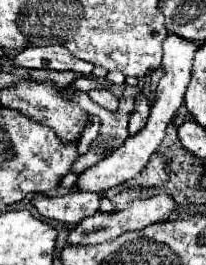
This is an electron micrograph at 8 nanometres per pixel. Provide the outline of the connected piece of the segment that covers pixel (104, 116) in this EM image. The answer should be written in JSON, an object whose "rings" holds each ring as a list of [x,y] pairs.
{"rings":[[[65,92],[65,96],[69,99],[71,97],[72,102],[83,106],[83,108],[87,108],[89,114],[95,114],[95,116],[101,120],[99,138],[101,138],[101,144],[105,146],[105,154],[107,154],[107,152],[113,152],[113,150],[117,150],[121,144],[125,144],[125,140],[129,138],[127,124],[129,124],[129,116],[131,116],[131,112],[133,112],[135,98],[125,98],[125,96],[121,96],[121,98],[119,98],[117,114],[113,116],[113,112],[109,112],[109,110],[101,108],[99,104],[95,104],[86,92]]]}

